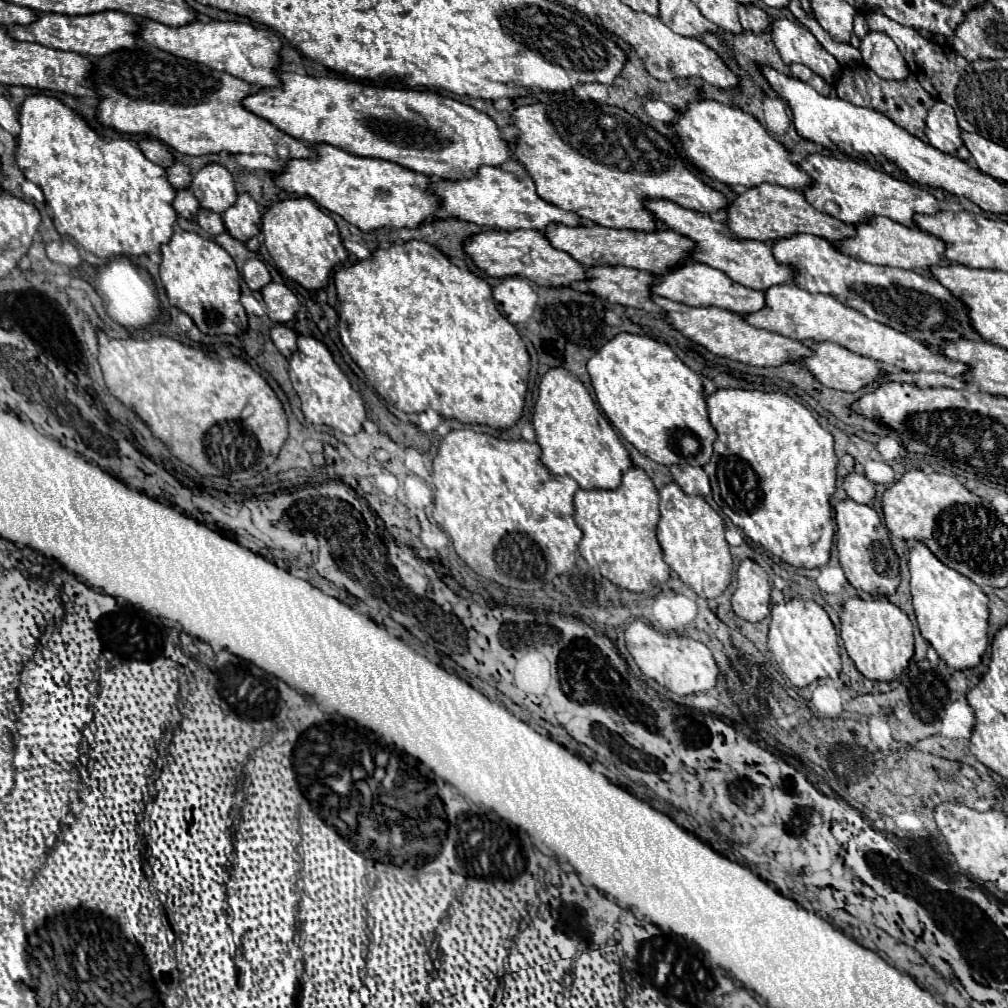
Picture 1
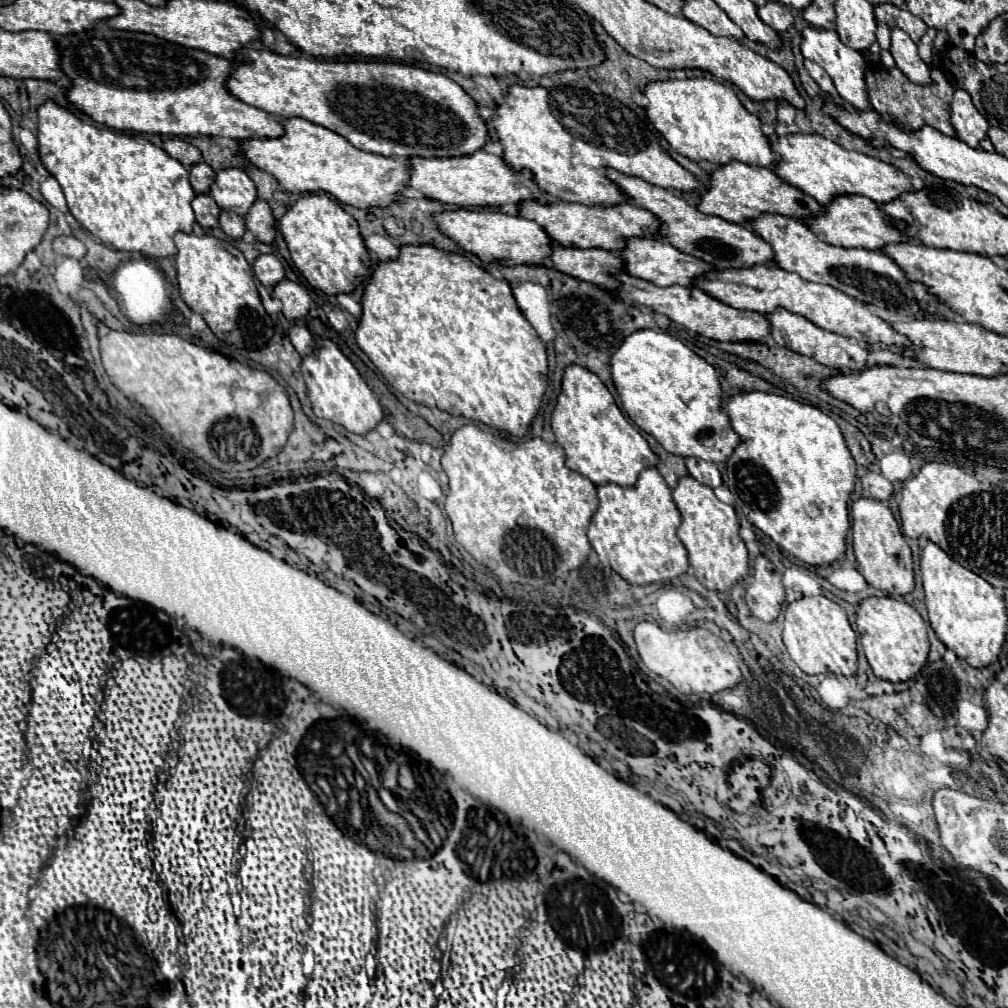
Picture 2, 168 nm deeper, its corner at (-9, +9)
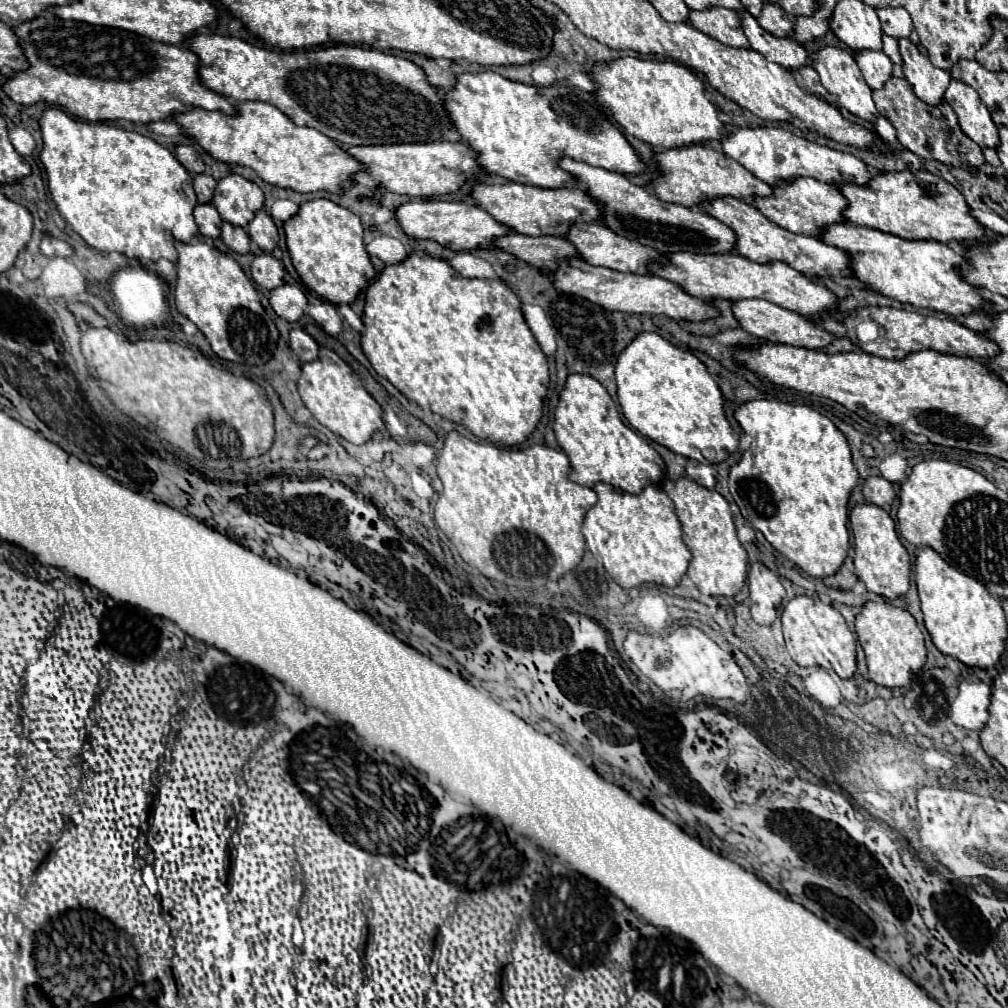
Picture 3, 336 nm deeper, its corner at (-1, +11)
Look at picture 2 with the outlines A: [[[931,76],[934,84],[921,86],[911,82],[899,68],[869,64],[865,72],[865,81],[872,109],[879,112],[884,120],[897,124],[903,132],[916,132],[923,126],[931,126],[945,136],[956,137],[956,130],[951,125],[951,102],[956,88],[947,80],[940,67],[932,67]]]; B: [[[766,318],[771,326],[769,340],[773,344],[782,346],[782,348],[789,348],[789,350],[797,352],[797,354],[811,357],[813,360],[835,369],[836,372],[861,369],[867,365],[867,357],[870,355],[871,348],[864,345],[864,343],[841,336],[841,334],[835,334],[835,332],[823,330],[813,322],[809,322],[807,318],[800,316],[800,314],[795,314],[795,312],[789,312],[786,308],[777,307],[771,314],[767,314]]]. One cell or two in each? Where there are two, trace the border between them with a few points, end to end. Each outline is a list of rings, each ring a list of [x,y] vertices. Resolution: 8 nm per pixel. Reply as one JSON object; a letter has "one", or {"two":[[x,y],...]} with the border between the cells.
{"A":"one","B":"one"}

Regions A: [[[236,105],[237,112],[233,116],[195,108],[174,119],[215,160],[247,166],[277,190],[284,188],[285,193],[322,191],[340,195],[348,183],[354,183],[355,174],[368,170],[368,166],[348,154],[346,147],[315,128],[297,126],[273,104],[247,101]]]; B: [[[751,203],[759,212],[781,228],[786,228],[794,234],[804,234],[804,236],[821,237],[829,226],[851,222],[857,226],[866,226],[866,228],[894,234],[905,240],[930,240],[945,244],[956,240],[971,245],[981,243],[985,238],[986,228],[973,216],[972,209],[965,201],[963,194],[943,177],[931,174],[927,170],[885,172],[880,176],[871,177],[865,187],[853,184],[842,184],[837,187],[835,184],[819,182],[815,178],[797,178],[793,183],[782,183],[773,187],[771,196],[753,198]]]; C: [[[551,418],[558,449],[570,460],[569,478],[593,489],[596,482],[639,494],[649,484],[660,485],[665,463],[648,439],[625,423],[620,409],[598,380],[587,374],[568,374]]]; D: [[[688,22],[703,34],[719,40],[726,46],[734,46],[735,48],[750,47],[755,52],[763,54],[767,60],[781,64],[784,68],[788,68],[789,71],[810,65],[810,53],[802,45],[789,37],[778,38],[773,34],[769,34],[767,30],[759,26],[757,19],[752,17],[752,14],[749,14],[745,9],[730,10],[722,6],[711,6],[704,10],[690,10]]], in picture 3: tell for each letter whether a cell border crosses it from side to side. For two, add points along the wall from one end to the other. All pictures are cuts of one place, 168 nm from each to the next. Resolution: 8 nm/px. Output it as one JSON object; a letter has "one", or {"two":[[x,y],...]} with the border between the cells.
{"A":"one","B":{"two":[[839,187],[838,189],[848,202],[842,211],[842,214],[848,221]]},"C":"one","D":{"two":[[735,10],[740,29],[750,46]]}}

